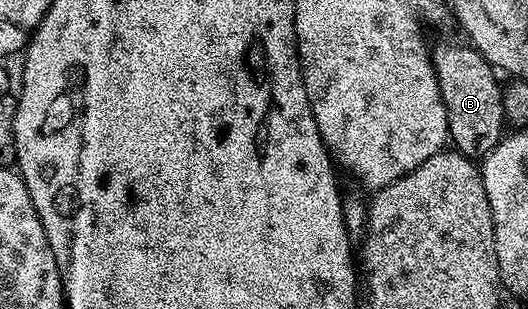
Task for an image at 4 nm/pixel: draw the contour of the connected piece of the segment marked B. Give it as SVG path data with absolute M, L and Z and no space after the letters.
M443 41L431 51L433 70L440 87L447 121L450 142L464 157L483 159L495 146L499 145L504 134L503 123L507 118L503 107L503 87L499 85L493 67L483 59L480 52L462 42Z

